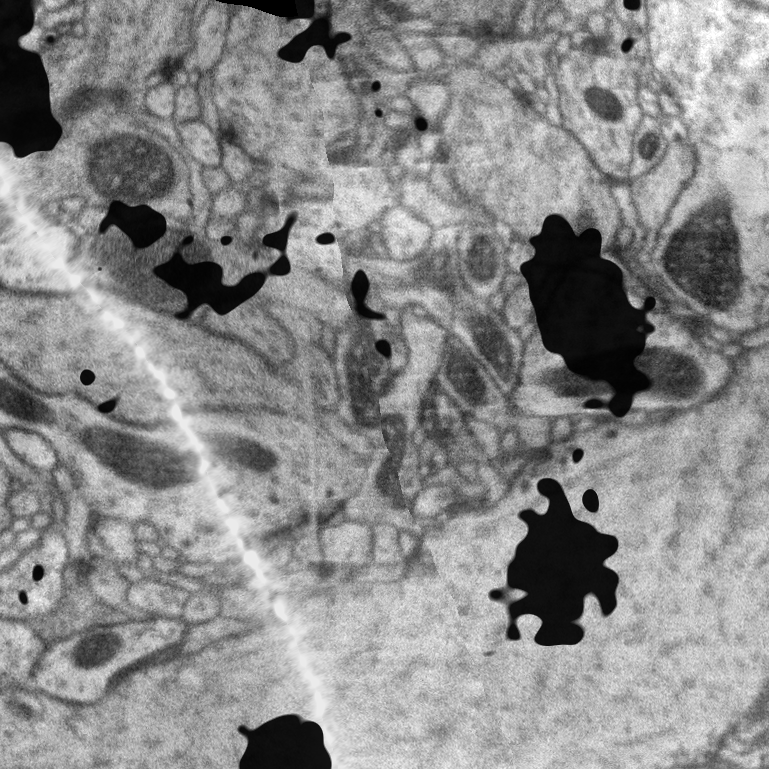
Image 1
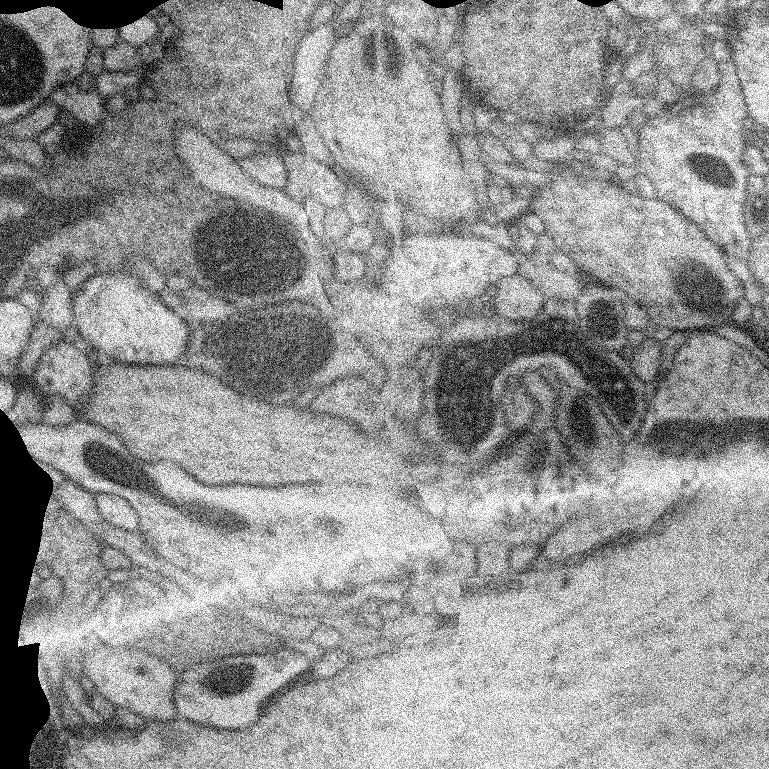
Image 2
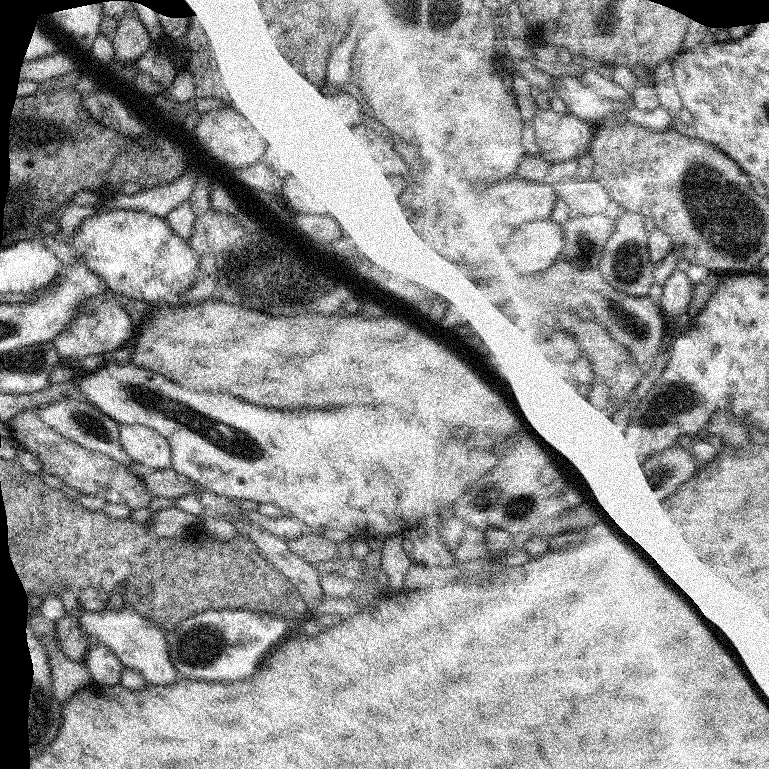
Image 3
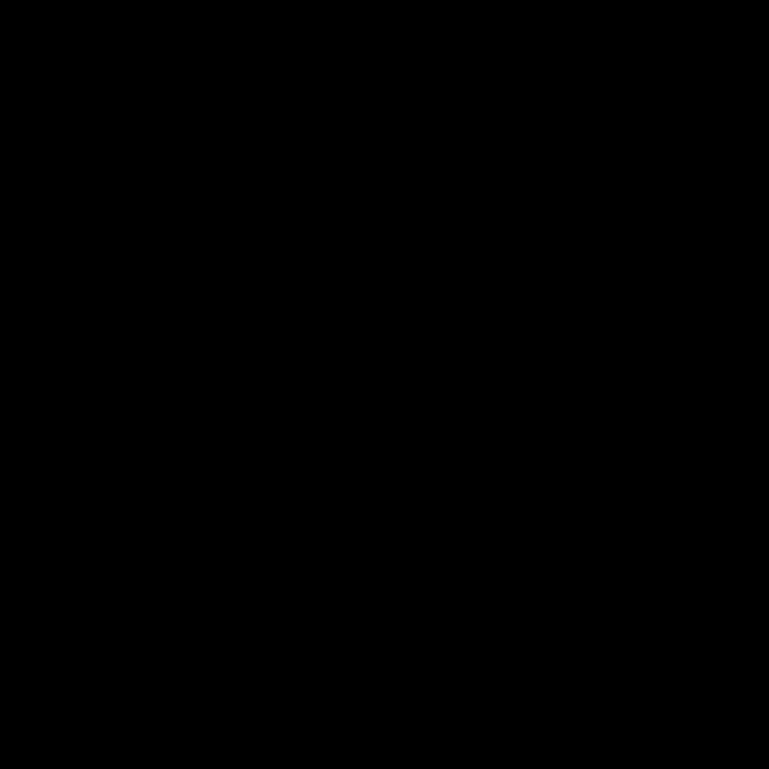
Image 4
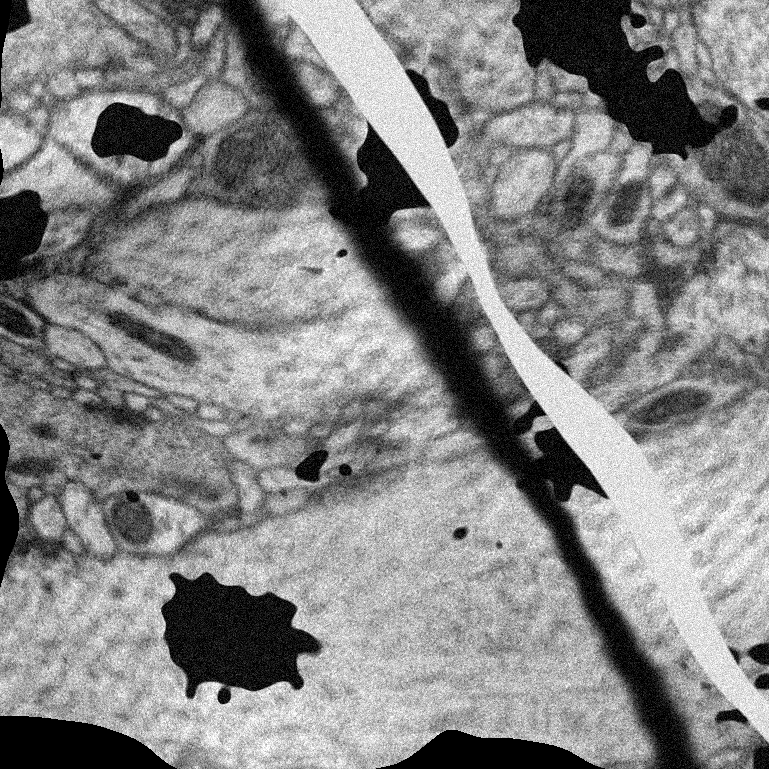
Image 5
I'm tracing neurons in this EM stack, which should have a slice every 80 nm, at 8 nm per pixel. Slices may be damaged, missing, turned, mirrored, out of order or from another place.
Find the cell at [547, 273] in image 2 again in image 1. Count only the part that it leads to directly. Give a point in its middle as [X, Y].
[429, 205]

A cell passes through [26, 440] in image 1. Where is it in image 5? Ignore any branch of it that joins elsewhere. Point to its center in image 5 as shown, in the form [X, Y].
[71, 346]

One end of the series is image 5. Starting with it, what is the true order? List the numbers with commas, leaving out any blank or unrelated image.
5, 3, 2, 1

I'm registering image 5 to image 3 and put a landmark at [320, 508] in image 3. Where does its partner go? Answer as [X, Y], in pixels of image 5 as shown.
[269, 411]

